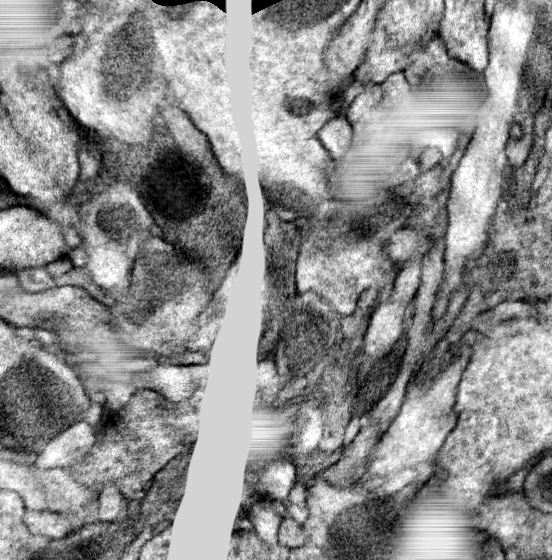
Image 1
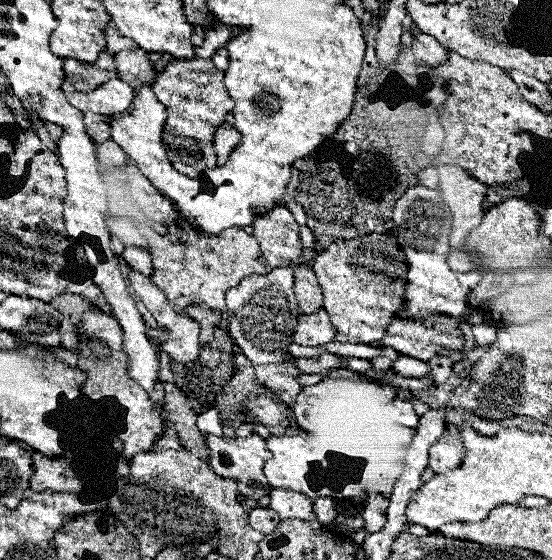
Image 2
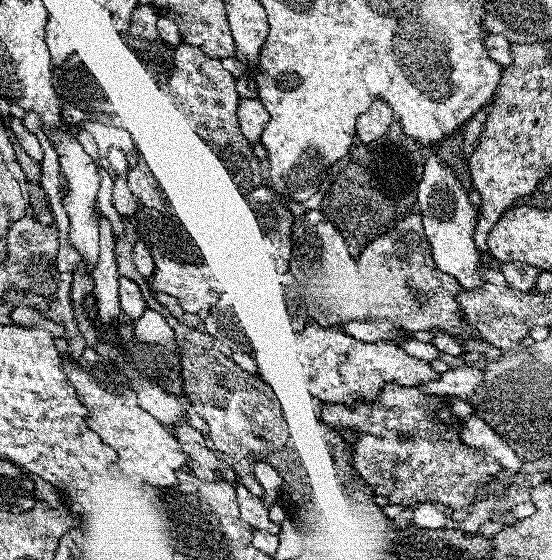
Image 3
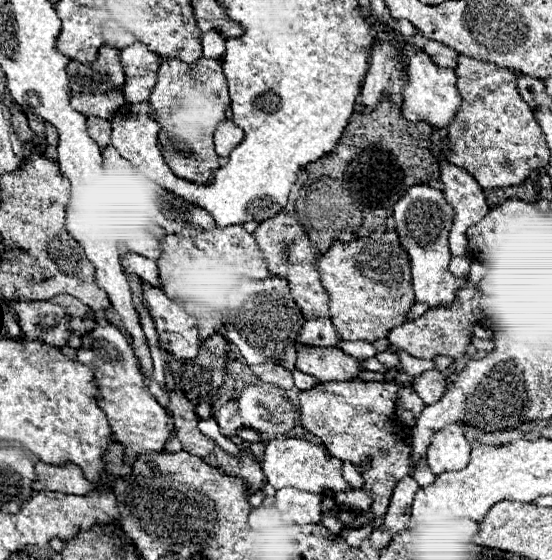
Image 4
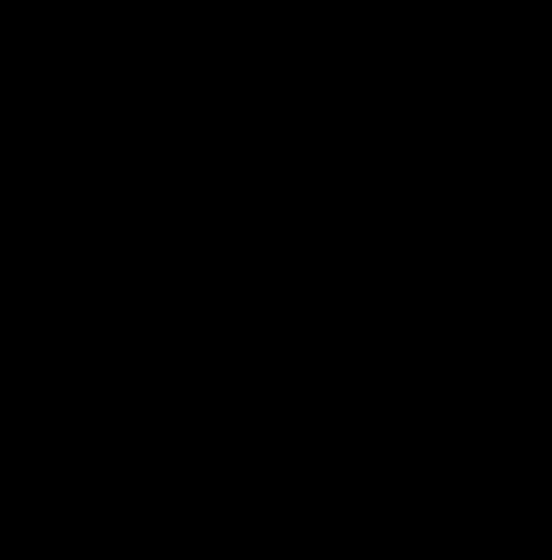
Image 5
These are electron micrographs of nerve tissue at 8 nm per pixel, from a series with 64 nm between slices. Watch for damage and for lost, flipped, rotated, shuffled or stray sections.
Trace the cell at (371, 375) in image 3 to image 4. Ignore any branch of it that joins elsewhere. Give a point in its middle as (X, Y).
(328, 364)

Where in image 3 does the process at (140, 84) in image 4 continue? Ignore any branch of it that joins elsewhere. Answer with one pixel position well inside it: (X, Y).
(167, 29)

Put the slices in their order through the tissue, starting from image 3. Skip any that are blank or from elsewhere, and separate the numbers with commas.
3, 1, 4, 2

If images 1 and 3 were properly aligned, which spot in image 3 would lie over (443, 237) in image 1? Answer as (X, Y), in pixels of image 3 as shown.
(102, 244)

